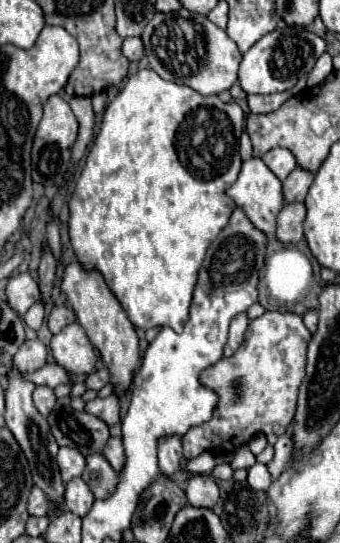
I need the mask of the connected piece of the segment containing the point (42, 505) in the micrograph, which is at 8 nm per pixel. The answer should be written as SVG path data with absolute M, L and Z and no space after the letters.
M33 488L31 496L29 496L29 514L31 516L45 516L47 510L49 510L47 496L43 494L41 488Z

